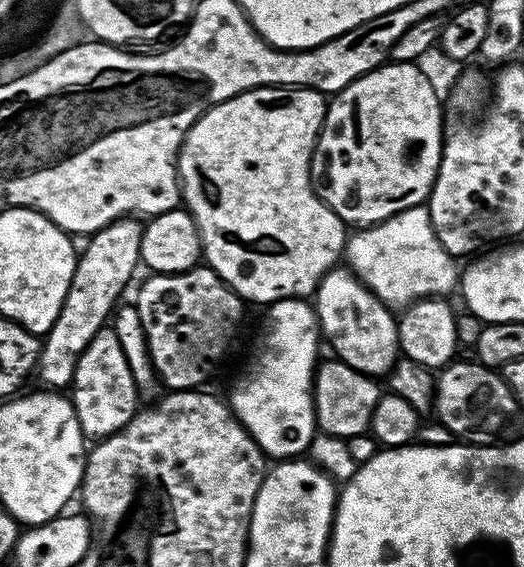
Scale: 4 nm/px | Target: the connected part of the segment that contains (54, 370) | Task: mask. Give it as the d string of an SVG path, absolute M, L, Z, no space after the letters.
M123 219L93 234L89 238L90 246L87 247L86 254L82 253L77 258L77 269L72 275L70 289L60 307L59 317L55 319L51 329L45 334L38 351L36 374L38 373L39 379L46 384L43 386L47 390L62 391L65 390L65 385L69 386L73 382L80 355L90 346L94 336L111 320L112 314L119 304L120 298L118 296L121 295L122 288L129 283L134 268L139 268L138 237L136 236L136 229L134 233L132 222L133 220Z

